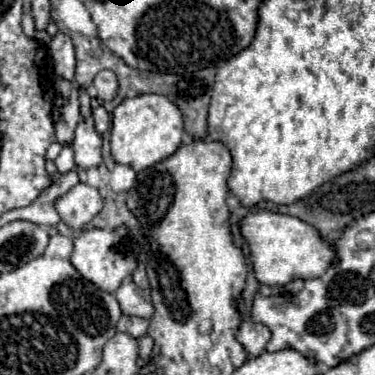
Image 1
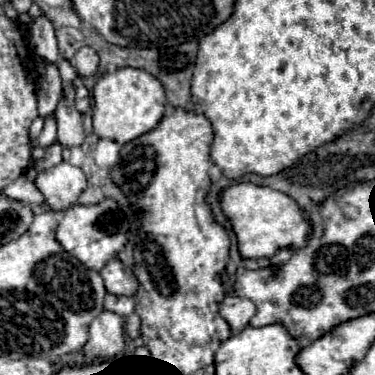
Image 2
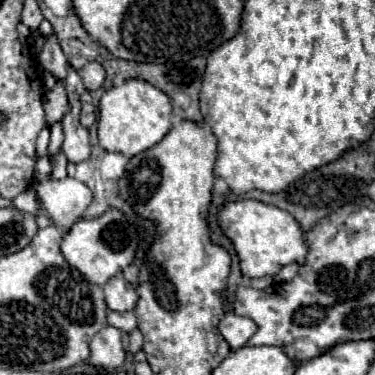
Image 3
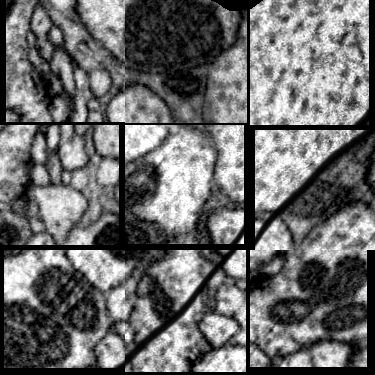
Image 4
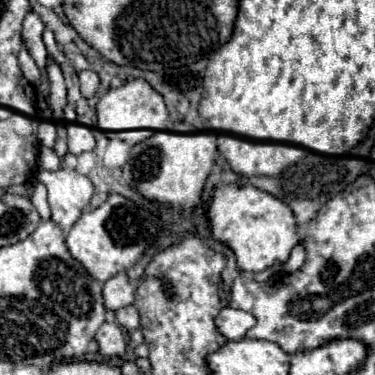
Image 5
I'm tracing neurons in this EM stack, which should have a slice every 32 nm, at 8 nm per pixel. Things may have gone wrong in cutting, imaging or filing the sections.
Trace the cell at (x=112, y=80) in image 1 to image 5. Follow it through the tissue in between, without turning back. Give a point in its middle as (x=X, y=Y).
(x=89, y=81)

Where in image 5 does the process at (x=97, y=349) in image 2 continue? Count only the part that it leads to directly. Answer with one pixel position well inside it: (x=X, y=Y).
(x=111, y=343)

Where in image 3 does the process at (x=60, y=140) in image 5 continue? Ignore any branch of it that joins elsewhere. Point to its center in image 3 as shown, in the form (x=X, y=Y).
(x=59, y=164)

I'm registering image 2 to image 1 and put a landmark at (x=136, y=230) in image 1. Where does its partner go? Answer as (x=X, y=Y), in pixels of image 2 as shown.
(x=120, y=207)

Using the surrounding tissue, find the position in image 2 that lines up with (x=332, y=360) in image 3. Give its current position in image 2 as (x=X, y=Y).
(x=331, y=339)

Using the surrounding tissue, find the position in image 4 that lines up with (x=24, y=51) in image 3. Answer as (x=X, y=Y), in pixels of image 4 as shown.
(x=32, y=55)

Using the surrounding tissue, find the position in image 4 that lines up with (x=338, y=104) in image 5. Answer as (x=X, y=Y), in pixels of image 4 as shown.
(x=339, y=115)

